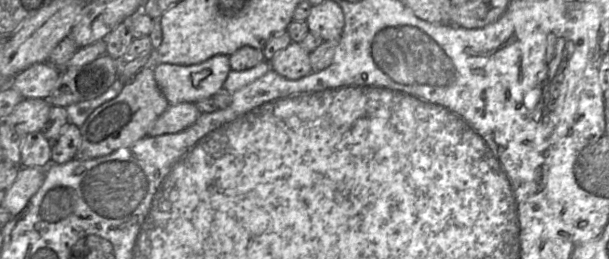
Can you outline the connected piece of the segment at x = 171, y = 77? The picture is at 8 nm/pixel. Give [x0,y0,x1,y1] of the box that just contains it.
[153,54,230,105]

